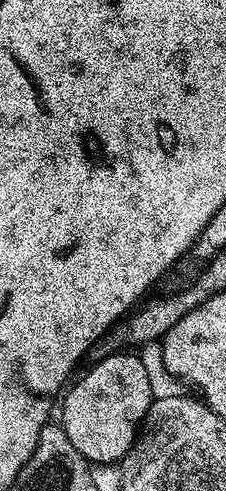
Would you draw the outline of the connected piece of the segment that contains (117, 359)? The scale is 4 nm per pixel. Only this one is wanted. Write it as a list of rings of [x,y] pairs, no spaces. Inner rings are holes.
[[[113,352],[91,364],[80,379],[77,377],[67,387],[64,403],[62,398],[58,406],[58,422],[66,436],[70,436],[70,444],[82,452],[87,462],[119,464],[136,443],[146,412],[154,401],[154,379],[146,376],[146,367],[136,352]]]

